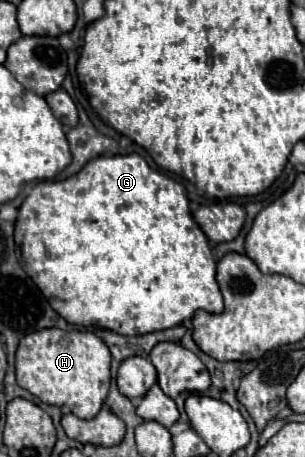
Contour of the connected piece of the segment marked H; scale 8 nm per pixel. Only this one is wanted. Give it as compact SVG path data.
M40 329L20 339L16 349L16 381L42 403L68 407L80 419L92 419L102 409L110 387L110 351L90 331Z

